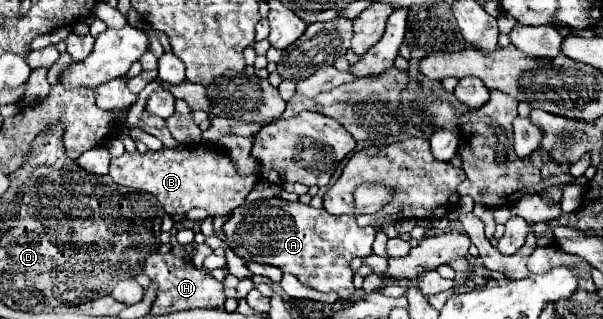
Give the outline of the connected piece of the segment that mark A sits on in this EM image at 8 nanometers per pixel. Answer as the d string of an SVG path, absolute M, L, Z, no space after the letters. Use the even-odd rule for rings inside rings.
M272 197L236 209L228 217L224 233L238 257L276 265L282 273L290 273L322 293L334 291L340 299L350 299L356 289L348 263L352 257L372 255L372 243L378 231L376 227L356 227L354 215L330 215L324 209ZM234 219L238 219L238 223L234 223Z

